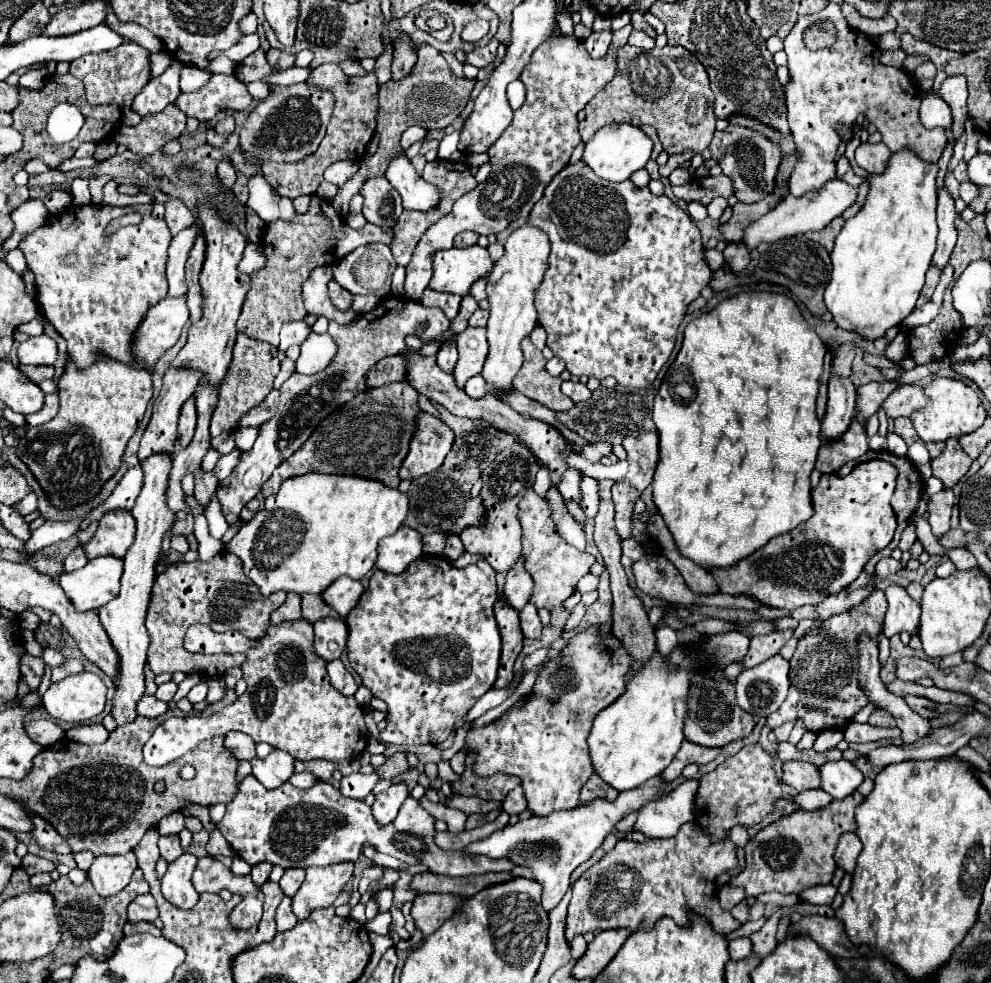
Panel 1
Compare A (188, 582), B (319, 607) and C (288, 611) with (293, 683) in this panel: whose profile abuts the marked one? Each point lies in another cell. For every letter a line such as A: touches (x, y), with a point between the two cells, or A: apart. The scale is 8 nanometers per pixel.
A: touches (217, 631)
B: touches (307, 620)
C: touches (284, 621)

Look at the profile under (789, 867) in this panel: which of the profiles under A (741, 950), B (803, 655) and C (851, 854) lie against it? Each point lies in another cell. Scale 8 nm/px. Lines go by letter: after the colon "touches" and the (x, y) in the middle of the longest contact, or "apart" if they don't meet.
A: apart
B: apart
C: touches (836, 846)

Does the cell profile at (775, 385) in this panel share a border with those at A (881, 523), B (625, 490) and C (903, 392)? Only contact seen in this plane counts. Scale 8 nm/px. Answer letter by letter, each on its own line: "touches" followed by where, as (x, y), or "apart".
A: touches (772, 538)
B: touches (657, 455)
C: apart

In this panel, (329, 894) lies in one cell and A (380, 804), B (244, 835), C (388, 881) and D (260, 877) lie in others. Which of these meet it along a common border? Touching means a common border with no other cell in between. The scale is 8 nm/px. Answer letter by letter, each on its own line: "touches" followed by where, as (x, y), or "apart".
A: apart
B: touches (328, 864)
C: apart
D: apart

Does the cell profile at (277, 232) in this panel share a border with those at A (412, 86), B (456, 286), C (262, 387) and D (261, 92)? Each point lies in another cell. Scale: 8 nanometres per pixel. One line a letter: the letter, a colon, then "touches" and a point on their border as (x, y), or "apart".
A: touches (336, 209)
B: apart
C: touches (257, 338)
D: apart

